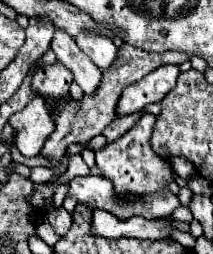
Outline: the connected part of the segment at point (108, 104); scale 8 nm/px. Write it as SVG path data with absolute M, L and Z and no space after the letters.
M122 44L118 48L116 62L104 72L100 88L98 88L98 92L94 96L84 96L82 100L70 100L70 102L64 102L64 104L56 106L56 130L46 140L46 144L42 148L42 156L48 158L48 160L62 158L66 148L72 142L88 142L90 138L102 134L106 124L110 124L116 118L116 102L118 102L120 94L124 92L124 88L138 82L140 78L144 78L148 72L156 70L158 66L180 64L180 62L186 62L186 60L188 60L188 56L180 54L180 52L170 50L170 52L164 52L164 54L148 54L146 50L140 50L136 46Z

